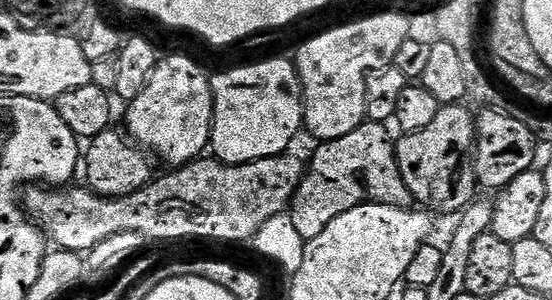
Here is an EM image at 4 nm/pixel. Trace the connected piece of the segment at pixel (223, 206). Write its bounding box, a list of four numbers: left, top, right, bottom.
[20,152,304,255]

